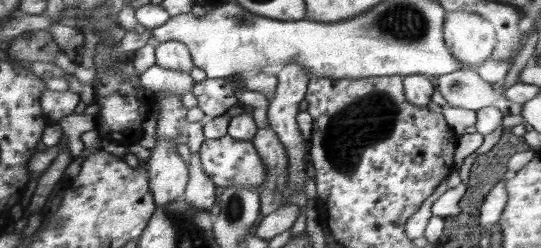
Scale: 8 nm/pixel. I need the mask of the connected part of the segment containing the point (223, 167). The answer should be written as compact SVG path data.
M226 135L220 139L205 140L199 155L204 173L212 182L216 183L218 190L230 186L248 186L248 188L258 189L258 193L262 191L262 184L266 180L267 167L261 156L258 155L254 143L243 142L242 139L233 139L232 136Z

